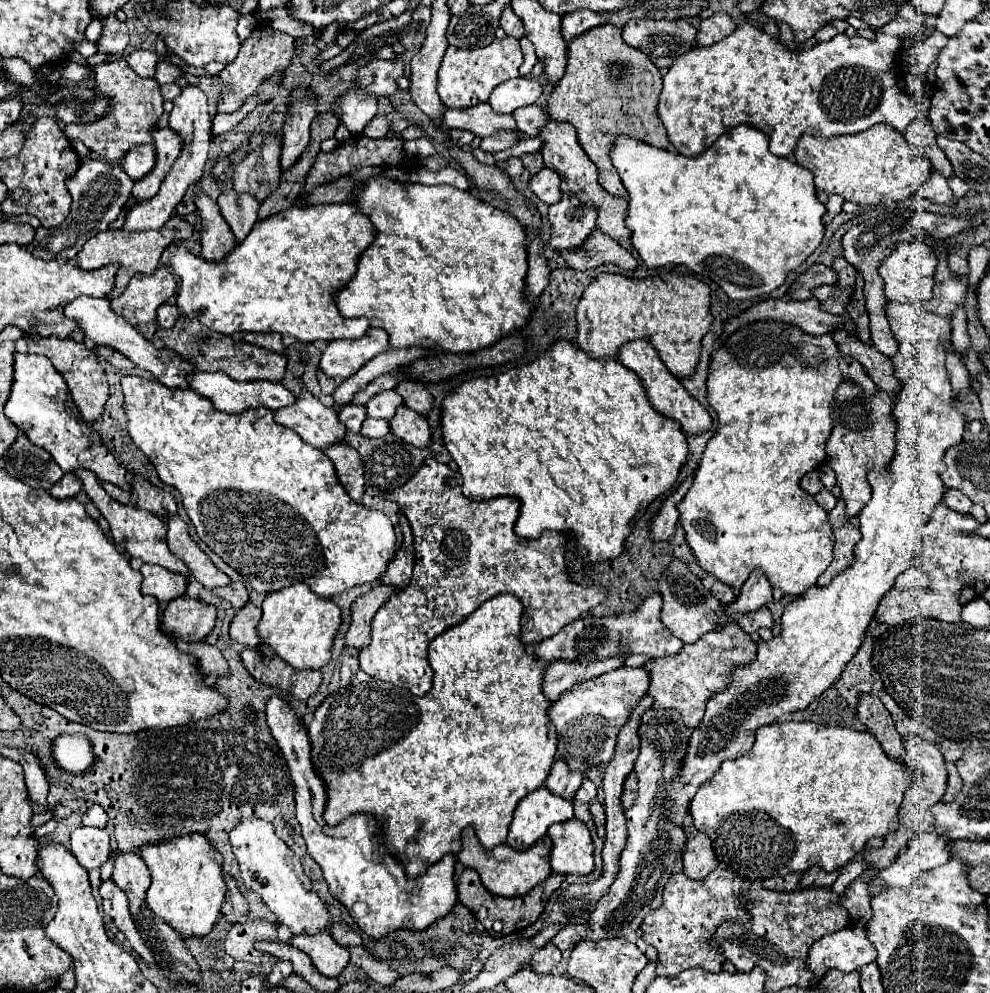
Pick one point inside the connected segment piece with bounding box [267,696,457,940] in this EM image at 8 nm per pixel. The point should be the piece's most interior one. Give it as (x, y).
(360, 874)

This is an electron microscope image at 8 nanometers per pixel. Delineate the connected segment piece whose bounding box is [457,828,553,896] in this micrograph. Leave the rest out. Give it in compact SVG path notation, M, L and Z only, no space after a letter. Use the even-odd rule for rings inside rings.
M465 828L463 830L463 848L457 854L457 860L461 864L465 864L467 868L477 870L479 876L481 876L483 886L491 894L497 894L497 896L523 896L529 890L533 890L537 884L541 884L549 874L553 874L551 862L549 862L551 852L553 852L553 840L549 836L543 836L539 842L535 842L525 852L511 850L507 844L501 844L501 846L497 846L493 850L485 850L479 844L473 828Z

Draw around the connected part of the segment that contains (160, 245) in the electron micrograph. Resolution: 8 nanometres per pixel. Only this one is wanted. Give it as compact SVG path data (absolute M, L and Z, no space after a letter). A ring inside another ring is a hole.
M169 218L159 230L147 230L139 234L131 234L125 230L105 230L85 242L81 252L77 254L77 266L83 270L97 270L107 264L119 264L119 270L115 274L115 290L123 292L135 274L153 274L153 270L159 266L161 252L171 242L187 240L191 234L193 234L193 226L181 218Z

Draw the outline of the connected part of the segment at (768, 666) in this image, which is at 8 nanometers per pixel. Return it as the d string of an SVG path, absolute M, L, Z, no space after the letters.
M935 238L925 242L939 258L933 298L923 304L887 302L885 308L891 320L891 332L899 342L899 350L891 358L895 378L901 382L893 408L897 448L885 472L871 470L867 474L873 494L859 514L863 538L855 546L855 560L847 570L839 572L829 586L815 584L805 590L801 598L789 602L781 616L781 632L767 642L759 640L755 660L745 666L735 666L727 688L711 696L701 720L703 726L695 728L689 738L683 774L667 786L669 798L675 800L667 816L673 824L685 826L689 802L697 788L717 774L723 760L747 754L755 742L757 728L773 724L783 714L807 708L821 692L839 680L847 662L857 654L879 600L893 588L895 578L919 556L923 528L931 520L933 506L943 500L945 494L945 484L941 482L941 472L945 470L943 456L965 432L965 414L957 408L959 400L953 394L945 358L947 344L951 342L951 318L963 308L969 294L967 278L955 276L949 270L951 246Z

